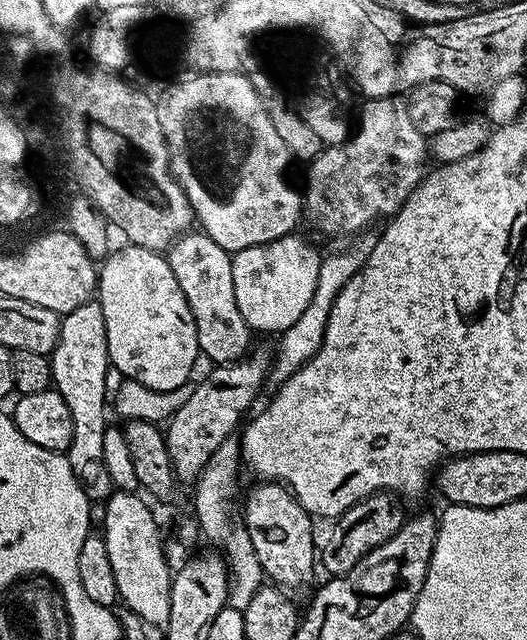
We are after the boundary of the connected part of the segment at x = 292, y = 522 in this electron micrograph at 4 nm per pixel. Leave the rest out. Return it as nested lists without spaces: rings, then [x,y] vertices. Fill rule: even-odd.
[[[263,480],[258,484],[260,486],[255,486],[248,492],[244,502],[242,499],[241,524],[249,532],[249,540],[253,540],[253,548],[257,552],[257,560],[261,560],[264,575],[284,591],[299,590],[302,586],[310,584],[311,577],[315,574],[315,568],[317,570],[317,542],[315,546],[315,534],[311,531],[312,515],[308,514],[305,508],[301,508],[301,504],[286,485],[270,480]]]

